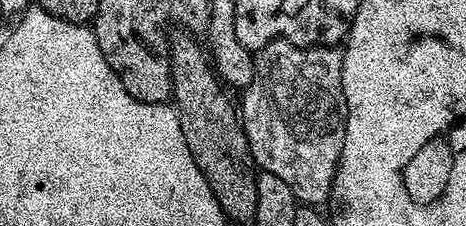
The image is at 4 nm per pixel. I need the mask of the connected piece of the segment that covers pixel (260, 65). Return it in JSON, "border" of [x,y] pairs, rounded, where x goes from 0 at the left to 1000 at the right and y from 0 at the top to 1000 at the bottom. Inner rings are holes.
{"border":[[[605,168],[573,190],[560,226],[547,230],[545,257],[545,358],[521,389],[524,460],[517,451],[511,473],[541,708],[558,757],[577,757],[588,765],[588,783],[605,783],[646,903],[702,903],[747,566],[747,469],[734,394],[738,252],[732,212],[721,199],[635,208],[620,173]]]}

